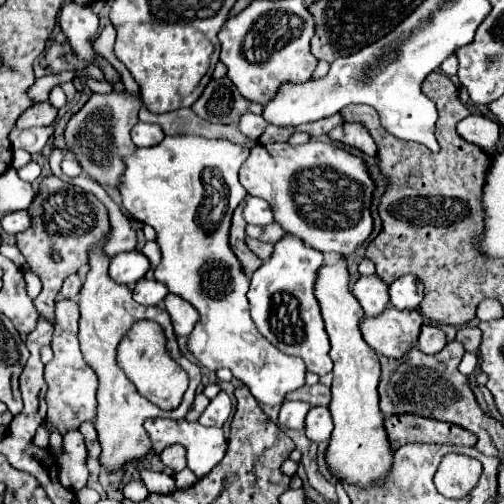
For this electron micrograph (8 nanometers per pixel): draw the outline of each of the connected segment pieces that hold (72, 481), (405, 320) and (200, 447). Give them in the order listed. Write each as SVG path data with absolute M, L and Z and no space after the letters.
M72 429L64 433L64 451L66 457L58 461L58 477L60 483L78 493L86 481L88 481L88 469L86 469L86 447L84 447L84 437L78 429Z
M388 305L376 317L364 317L360 321L360 331L364 341L384 357L400 359L418 343L418 333L422 325L420 311L398 311Z
M148 419L144 423L144 429L148 431L150 435L150 441L152 441L152 449L156 455L160 455L168 445L174 445L174 443L180 443L182 447L186 447L186 461L188 461L188 469L200 479L204 477L206 473L210 473L210 469L214 469L214 465L224 457L226 453L226 439L224 439L224 433L222 429L216 429L216 427L202 427L200 423L188 423L186 419Z

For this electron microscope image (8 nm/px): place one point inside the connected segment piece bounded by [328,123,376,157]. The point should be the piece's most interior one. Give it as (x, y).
(353, 134)

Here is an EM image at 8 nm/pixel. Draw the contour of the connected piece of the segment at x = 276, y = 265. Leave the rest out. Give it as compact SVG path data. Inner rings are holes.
M286 233L284 239L274 245L272 257L258 271L254 271L248 291L248 303L258 331L274 347L278 347L286 355L300 357L310 373L326 375L332 371L332 359L328 355L330 343L320 315L320 305L314 295L314 283L320 267L322 253L306 247L304 241Z

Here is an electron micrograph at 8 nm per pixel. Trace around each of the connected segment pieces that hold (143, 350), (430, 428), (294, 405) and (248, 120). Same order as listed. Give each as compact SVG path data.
M138 321L136 327L132 327L124 335L124 341L120 341L122 345L118 351L118 363L148 401L152 401L160 409L176 409L188 387L188 375L180 365L176 365L176 361L168 357L164 341L166 339L160 325L156 325L154 321Z
M400 415L386 419L388 437L392 447L398 449L406 443L448 443L448 445L476 445L476 435L460 429L458 425L448 425L442 421L432 421L416 415Z
M286 401L280 409L280 415L278 415L280 427L304 429L304 419L306 419L308 409L310 409L310 405L304 405L300 401Z
M248 113L248 115L244 115L244 117L240 119L238 127L240 127L240 131L242 131L244 135L248 135L250 139L258 139L258 137L264 133L264 129L268 127L268 121L264 121L264 117L260 117L260 115Z

